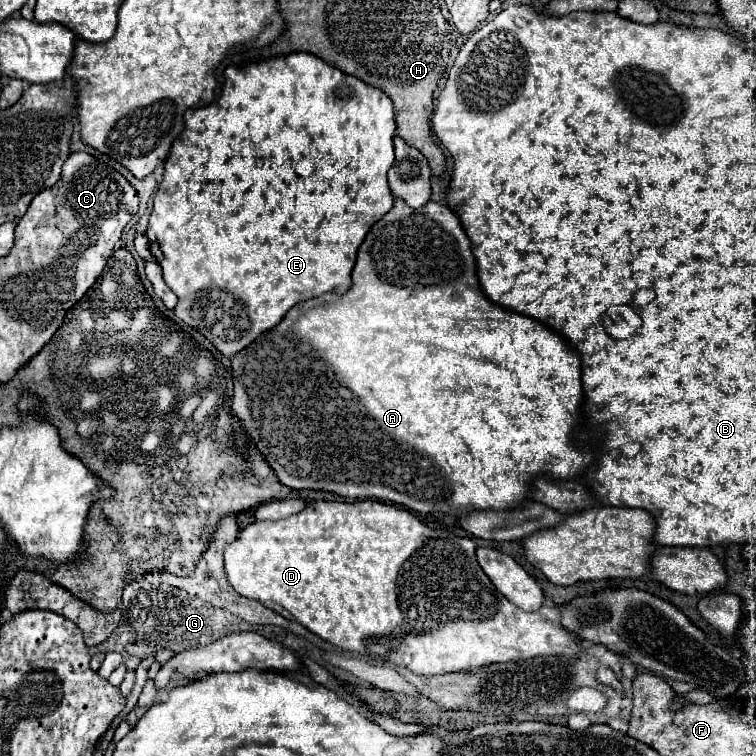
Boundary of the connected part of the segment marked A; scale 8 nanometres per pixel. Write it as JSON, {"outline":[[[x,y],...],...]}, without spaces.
{"outline":[[[396,199],[394,207],[368,231],[364,243],[360,245],[356,267],[352,271],[352,287],[344,295],[326,293],[294,305],[280,325],[262,333],[254,343],[238,351],[230,363],[234,373],[234,415],[240,419],[244,435],[248,435],[254,447],[274,469],[278,481],[290,489],[320,489],[352,499],[376,497],[404,505],[418,513],[440,511],[462,519],[484,509],[518,509],[526,501],[532,501],[530,495],[534,477],[540,477],[544,469],[548,471],[546,465],[552,463],[554,479],[570,479],[588,471],[598,455],[598,439],[592,439],[592,443],[586,441],[584,445],[580,443],[580,433],[586,429],[582,415],[584,399],[580,381],[580,353],[538,319],[494,305],[484,295],[478,283],[478,267],[470,239],[460,223],[460,217],[444,203],[428,201],[422,209],[410,209],[402,199]]]}

